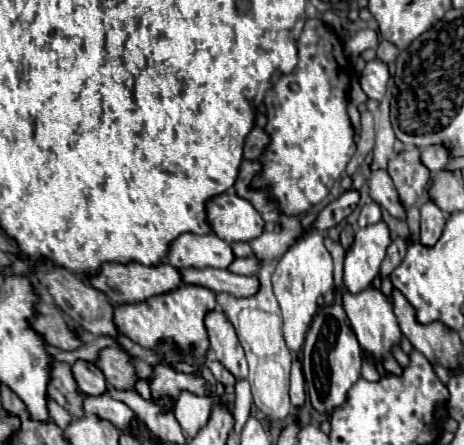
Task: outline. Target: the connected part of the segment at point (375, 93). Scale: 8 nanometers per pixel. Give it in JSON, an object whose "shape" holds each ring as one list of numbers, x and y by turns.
{"shape":[[372,59,366,63,362,77,360,77,360,85,364,89,364,93,368,95,368,99,382,99,386,93,386,83,390,79,390,71,388,65,380,59]]}

